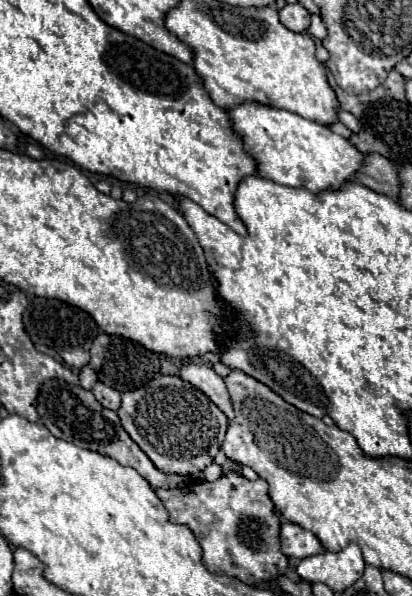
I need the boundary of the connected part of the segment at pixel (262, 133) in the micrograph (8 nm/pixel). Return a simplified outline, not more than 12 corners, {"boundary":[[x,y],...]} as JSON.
{"boundary":[[228,110],[258,174],[314,194],[364,164],[352,142],[294,112]]}

